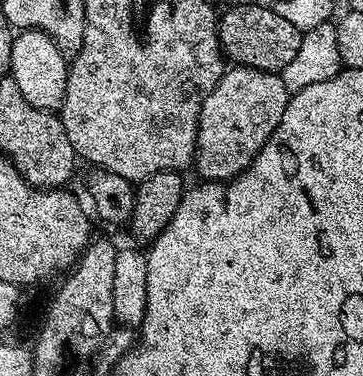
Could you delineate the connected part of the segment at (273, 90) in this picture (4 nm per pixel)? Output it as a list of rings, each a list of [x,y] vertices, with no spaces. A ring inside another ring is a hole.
[[[240,66],[222,72],[217,85],[206,92],[201,103],[195,157],[195,169],[201,175],[198,177],[205,182],[228,182],[247,171],[255,154],[279,126],[290,95],[276,72]]]

